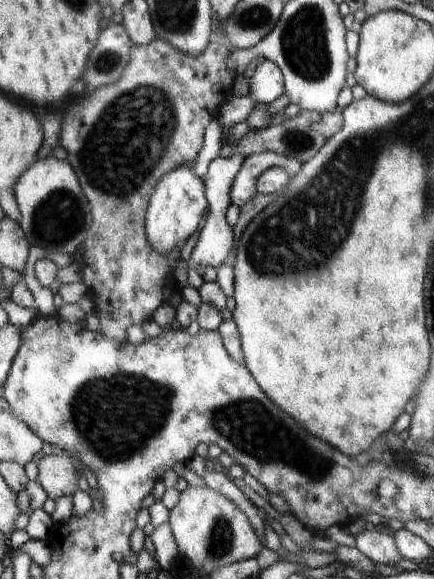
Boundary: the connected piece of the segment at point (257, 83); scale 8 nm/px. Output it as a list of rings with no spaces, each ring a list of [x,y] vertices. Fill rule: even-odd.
[[[270,60],[260,63],[252,77],[247,79],[250,85],[249,93],[254,95],[258,102],[269,105],[274,99],[285,93],[285,81],[280,68]]]

